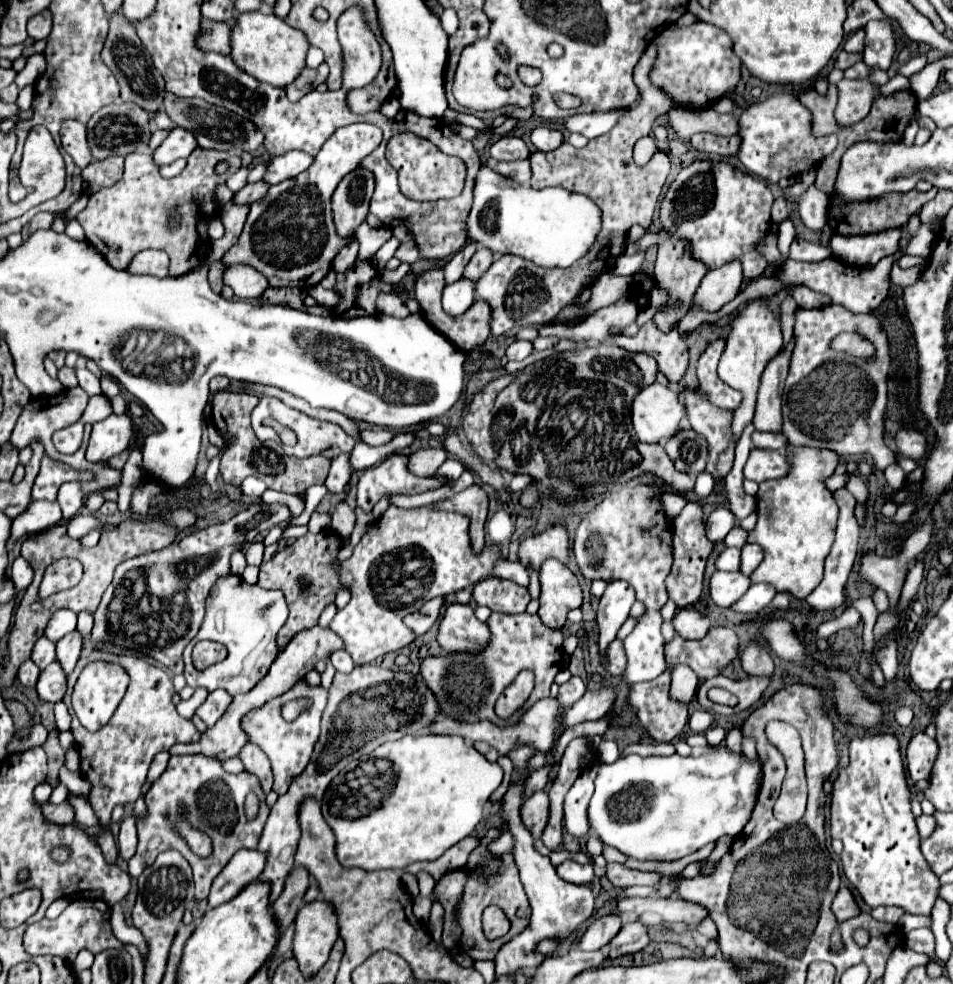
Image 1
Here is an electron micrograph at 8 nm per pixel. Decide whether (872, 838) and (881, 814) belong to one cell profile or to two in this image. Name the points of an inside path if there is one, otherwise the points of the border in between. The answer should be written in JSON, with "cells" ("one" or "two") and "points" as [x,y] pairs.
{"cells":"one","points":[[877,826]]}

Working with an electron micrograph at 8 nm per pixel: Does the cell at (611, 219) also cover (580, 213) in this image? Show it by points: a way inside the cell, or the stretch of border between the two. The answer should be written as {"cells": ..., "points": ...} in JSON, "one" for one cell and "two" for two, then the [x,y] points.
{"cells":"two","points":[[586,255],[596,244],[598,235],[601,233],[601,209],[585,193],[570,191],[562,186],[552,186]]}

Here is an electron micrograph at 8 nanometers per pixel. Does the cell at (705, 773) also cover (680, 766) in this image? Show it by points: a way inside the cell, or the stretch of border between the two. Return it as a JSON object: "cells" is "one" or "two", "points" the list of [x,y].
{"cells":"one","points":[[693,766]]}

